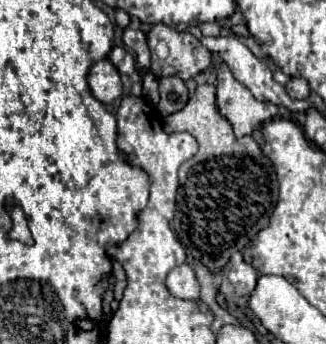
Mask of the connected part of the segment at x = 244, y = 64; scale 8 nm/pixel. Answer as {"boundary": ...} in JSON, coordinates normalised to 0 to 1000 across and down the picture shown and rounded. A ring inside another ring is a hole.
{"boundary":[[[709,99],[709,105],[629,105],[629,110],[617,110],[617,122],[702,192],[709,215],[715,215],[745,250],[758,250],[758,256],[770,262],[770,273],[776,273],[788,291],[831,291],[831,297],[850,302],[850,308],[868,302],[868,308],[880,308],[893,326],[936,326],[936,320],[948,314],[948,297],[942,297],[942,291],[905,291],[905,297],[899,297],[899,291],[880,279],[874,256],[837,233],[837,209],[825,203],[825,192],[819,192],[807,174],[794,174],[727,105],[715,105],[715,99]]]}

